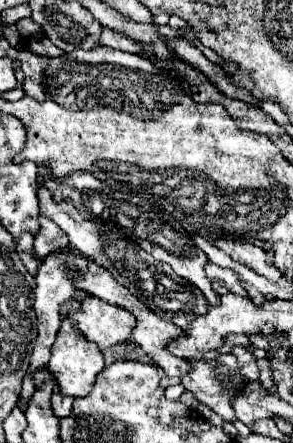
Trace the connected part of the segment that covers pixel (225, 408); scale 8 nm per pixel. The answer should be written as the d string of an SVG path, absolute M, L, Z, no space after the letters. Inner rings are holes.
M220 354L218 358L206 360L190 360L194 364L194 370L190 370L190 374L186 374L186 378L182 378L182 384L186 390L190 390L202 404L206 404L210 410L214 410L218 416L222 416L224 420L234 422L236 414L234 414L234 398L236 394L240 394L250 382L246 380L246 376L240 374L240 366L238 360L232 354Z

